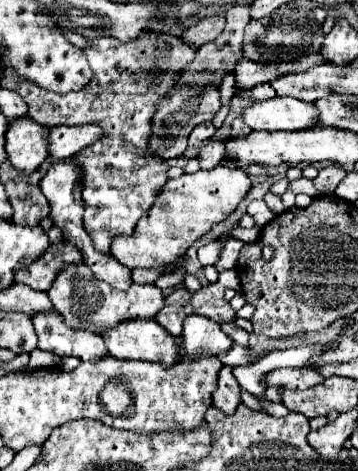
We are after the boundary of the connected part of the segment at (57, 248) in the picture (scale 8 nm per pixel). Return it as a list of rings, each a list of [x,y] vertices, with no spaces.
[[[54,243],[46,249],[46,253],[42,253],[42,257],[38,257],[38,261],[32,261],[30,265],[26,265],[26,269],[20,269],[16,273],[16,281],[18,283],[26,283],[32,289],[38,291],[48,291],[54,277],[64,269],[66,263],[78,263],[82,261],[80,251],[72,245],[72,243]]]

